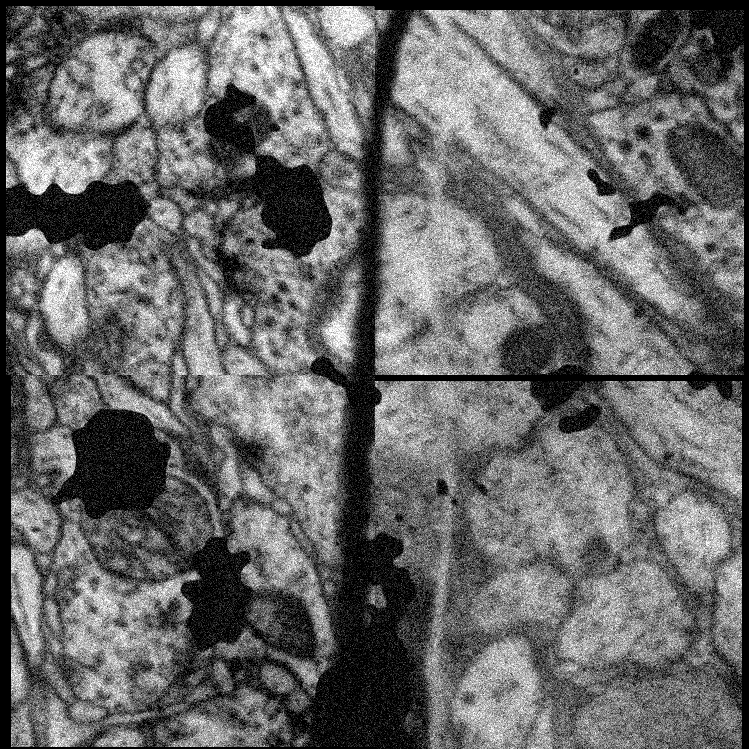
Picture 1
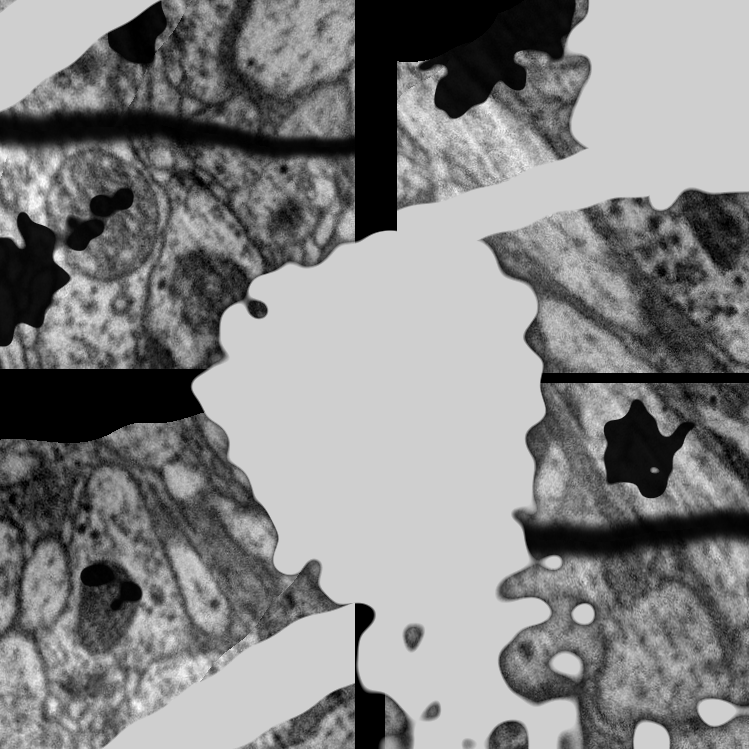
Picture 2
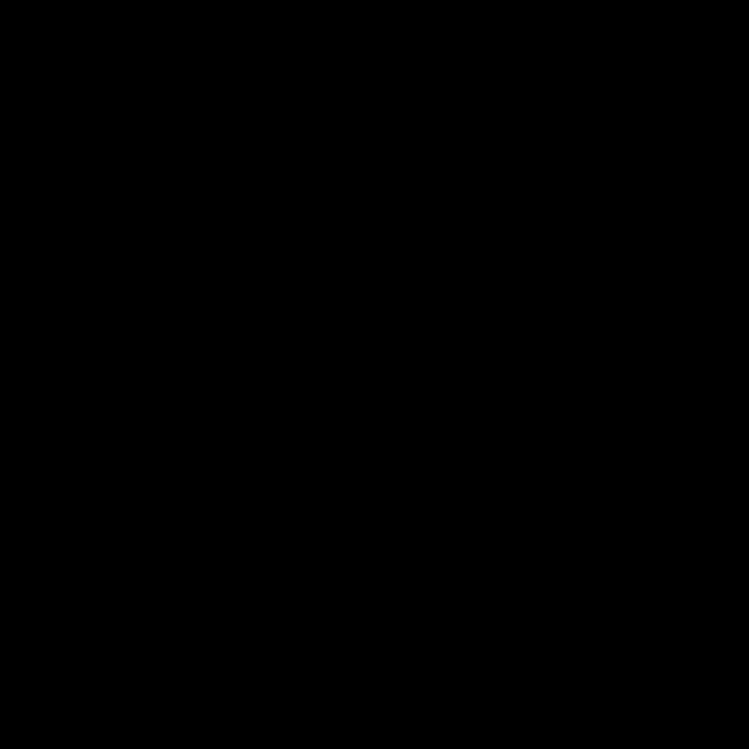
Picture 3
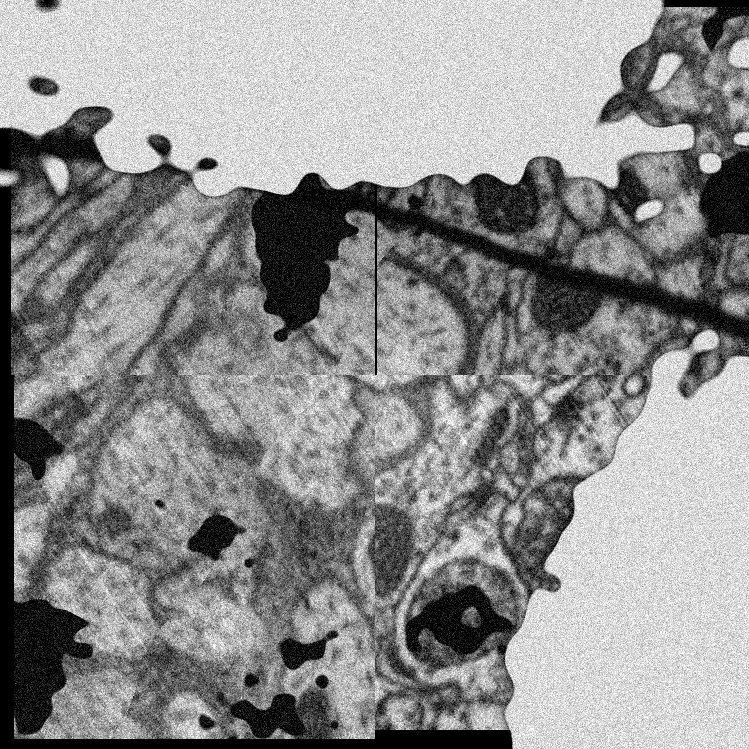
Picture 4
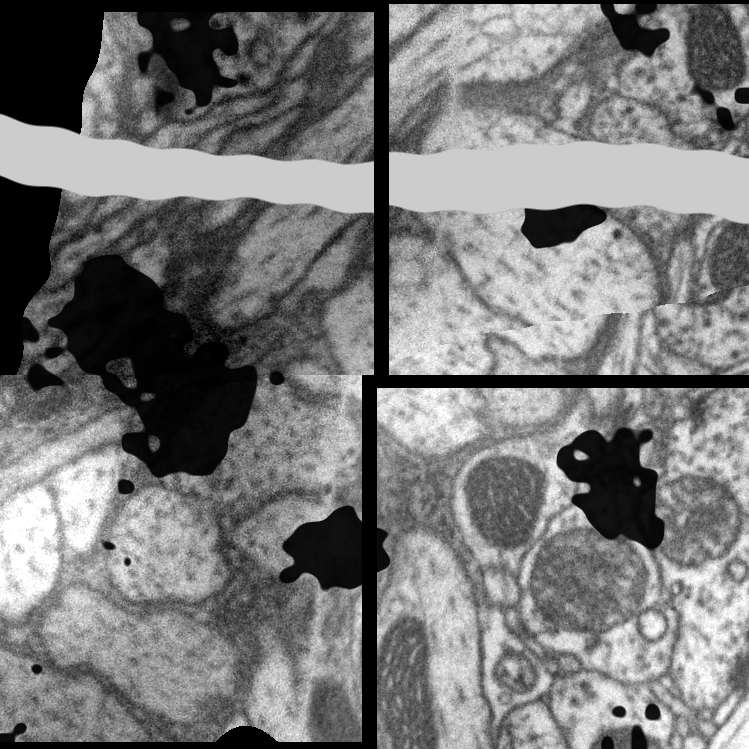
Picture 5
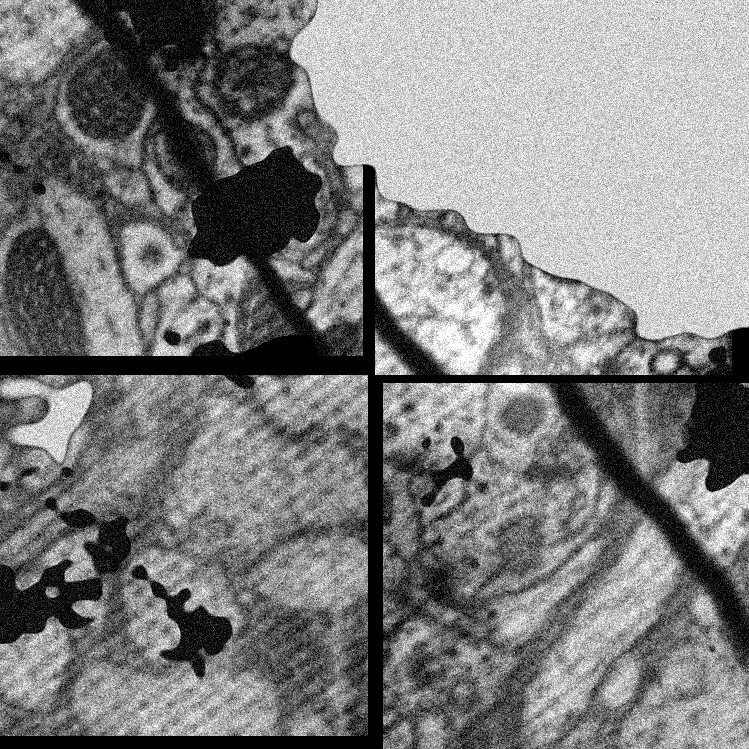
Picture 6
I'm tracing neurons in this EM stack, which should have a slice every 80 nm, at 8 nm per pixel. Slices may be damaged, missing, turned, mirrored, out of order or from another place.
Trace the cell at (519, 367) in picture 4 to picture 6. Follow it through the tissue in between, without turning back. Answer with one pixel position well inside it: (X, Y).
(599, 350)

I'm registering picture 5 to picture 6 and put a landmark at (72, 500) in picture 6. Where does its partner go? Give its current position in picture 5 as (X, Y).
(94, 433)

